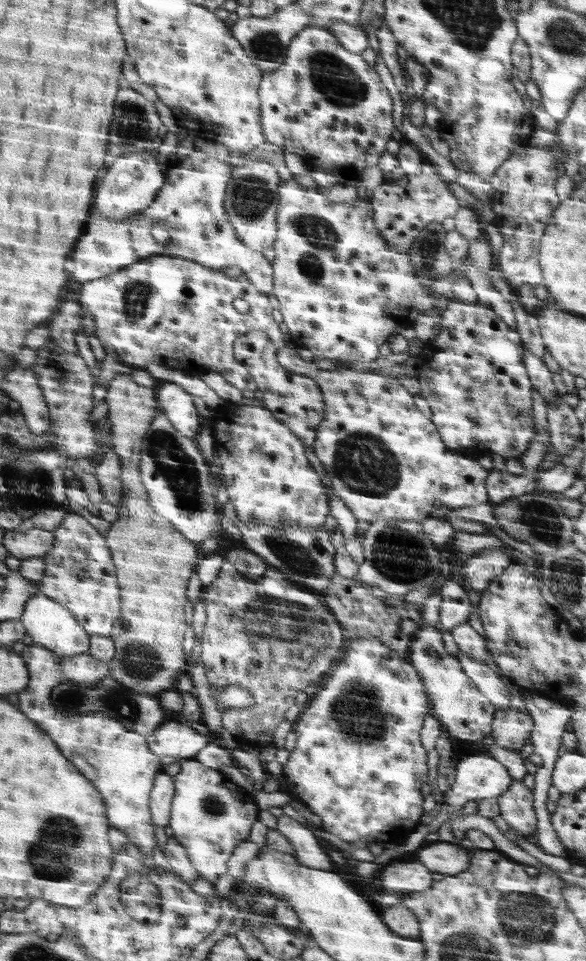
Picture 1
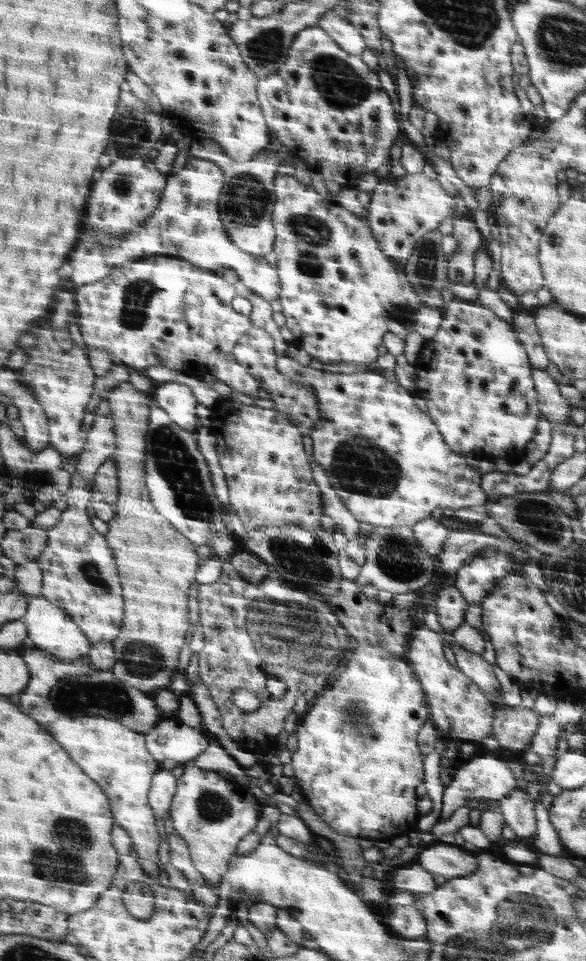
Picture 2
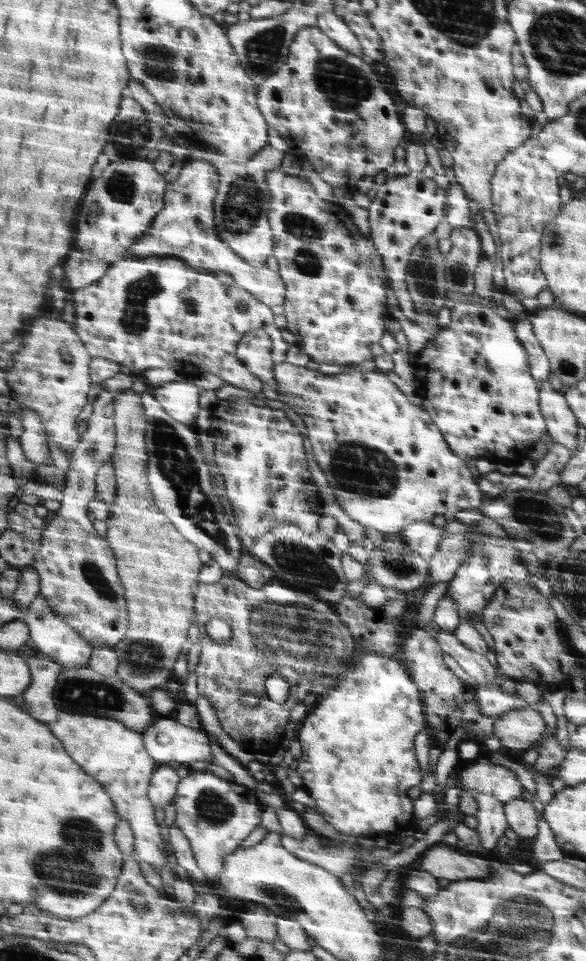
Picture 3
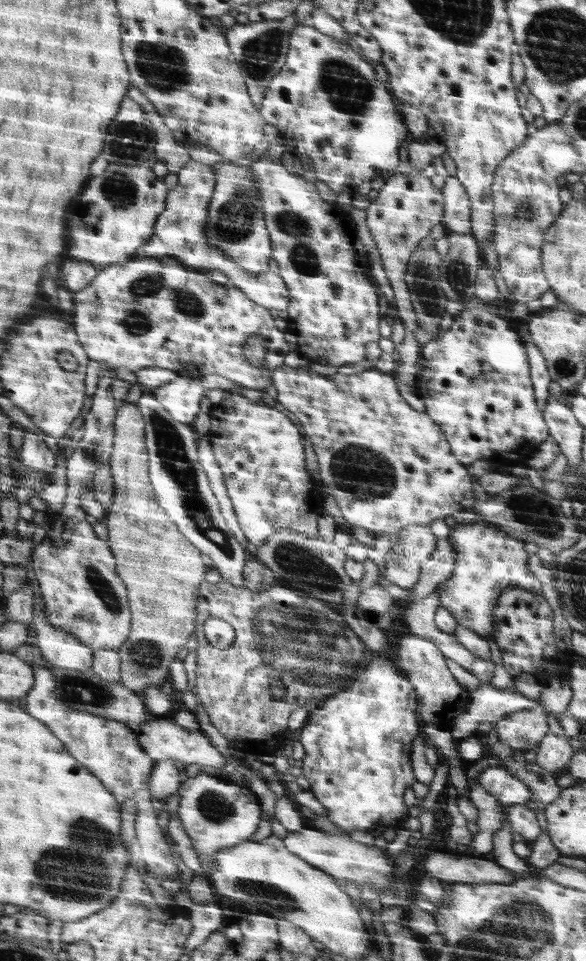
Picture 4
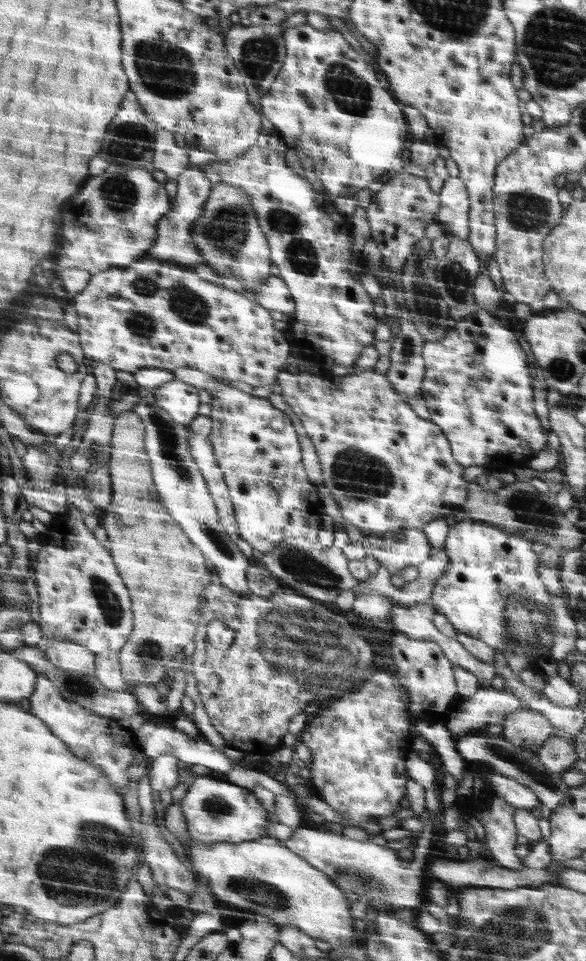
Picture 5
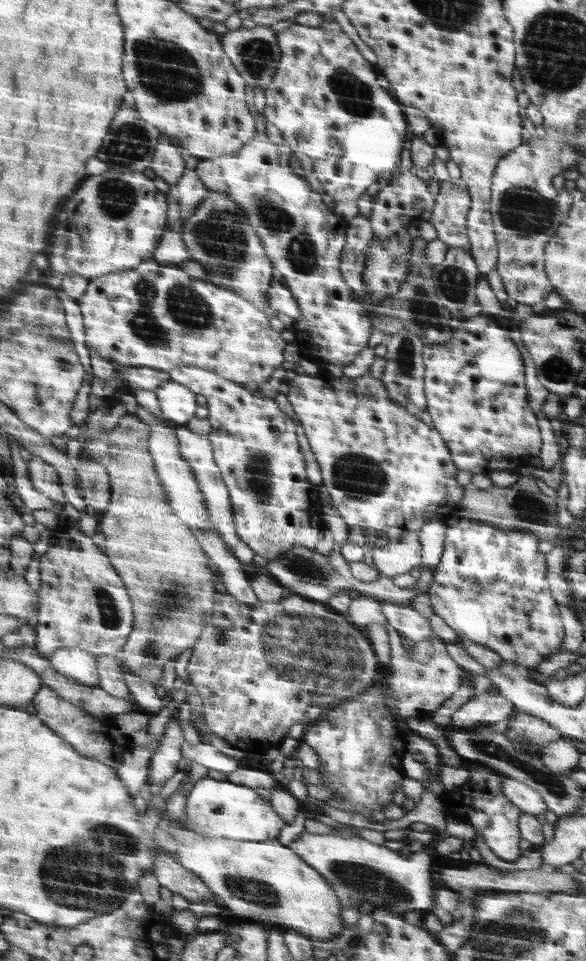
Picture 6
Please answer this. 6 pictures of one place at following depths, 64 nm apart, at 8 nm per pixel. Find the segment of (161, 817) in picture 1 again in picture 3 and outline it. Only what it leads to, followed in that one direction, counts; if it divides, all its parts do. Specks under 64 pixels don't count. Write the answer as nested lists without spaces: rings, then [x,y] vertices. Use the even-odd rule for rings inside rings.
[[[161,764],[154,773],[149,790],[155,806],[166,808],[172,800],[174,802],[182,781],[183,778],[178,776],[178,769]]]

